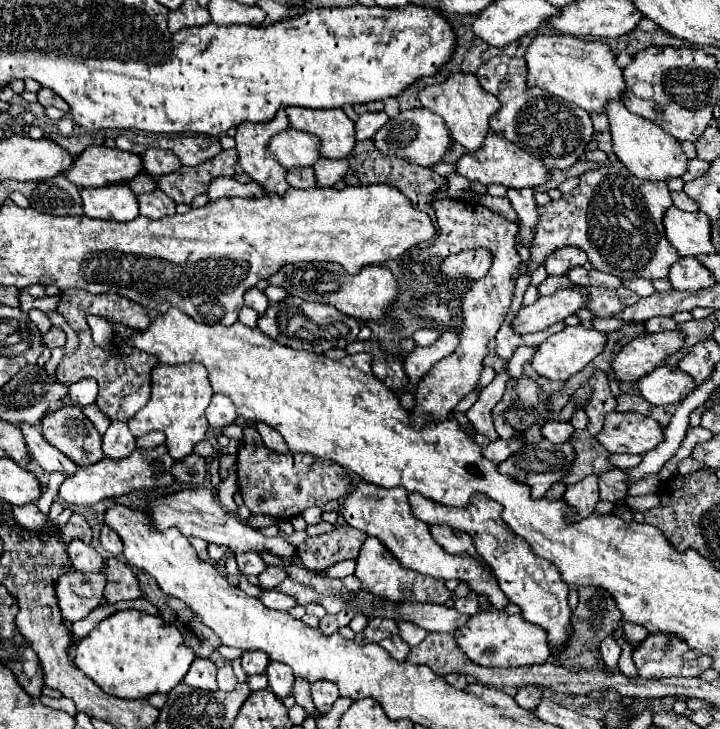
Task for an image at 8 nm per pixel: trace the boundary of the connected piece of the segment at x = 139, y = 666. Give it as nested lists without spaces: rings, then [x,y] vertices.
[[[120,610],[104,618],[78,646],[74,664],[106,694],[142,700],[152,694],[168,694],[186,676],[194,656],[182,644],[180,632],[164,624],[160,616],[140,610]]]

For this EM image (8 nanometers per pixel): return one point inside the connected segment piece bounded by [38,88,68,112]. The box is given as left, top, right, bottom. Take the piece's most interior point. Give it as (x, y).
(47, 98)

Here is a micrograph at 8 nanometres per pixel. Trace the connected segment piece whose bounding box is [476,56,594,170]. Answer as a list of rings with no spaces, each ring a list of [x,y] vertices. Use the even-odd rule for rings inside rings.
[[[496,56],[478,68],[476,78],[480,86],[486,92],[492,92],[502,104],[498,114],[490,120],[490,128],[516,146],[522,146],[526,152],[540,156],[548,168],[566,170],[578,162],[594,136],[590,114],[540,88],[528,88],[526,74],[526,60],[510,56]]]

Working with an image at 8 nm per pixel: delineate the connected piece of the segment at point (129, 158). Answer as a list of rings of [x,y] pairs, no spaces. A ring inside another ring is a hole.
[[[88,146],[64,176],[78,184],[78,188],[84,188],[128,182],[142,170],[142,158],[134,152],[122,152],[108,146]]]

